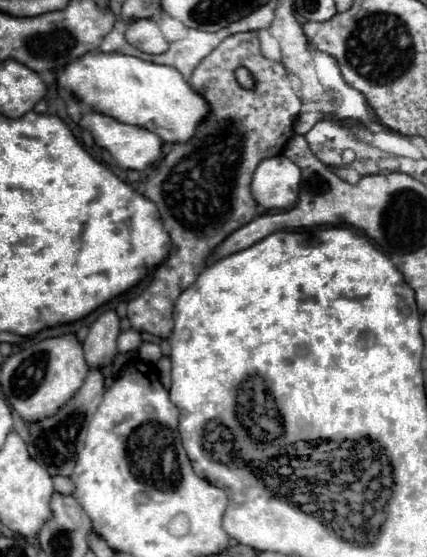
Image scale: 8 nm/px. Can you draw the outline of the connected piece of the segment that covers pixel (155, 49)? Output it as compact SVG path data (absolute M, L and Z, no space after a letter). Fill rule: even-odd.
M154 19L130 21L126 27L126 39L144 53L164 53L168 49L168 41L162 37L162 31Z

